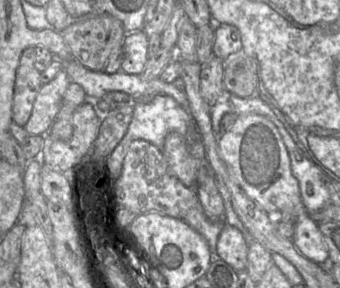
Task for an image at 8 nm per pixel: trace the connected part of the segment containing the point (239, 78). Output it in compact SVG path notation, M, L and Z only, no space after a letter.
M243 52L233 54L224 60L225 90L240 98L257 98L258 84L258 67L255 60Z

